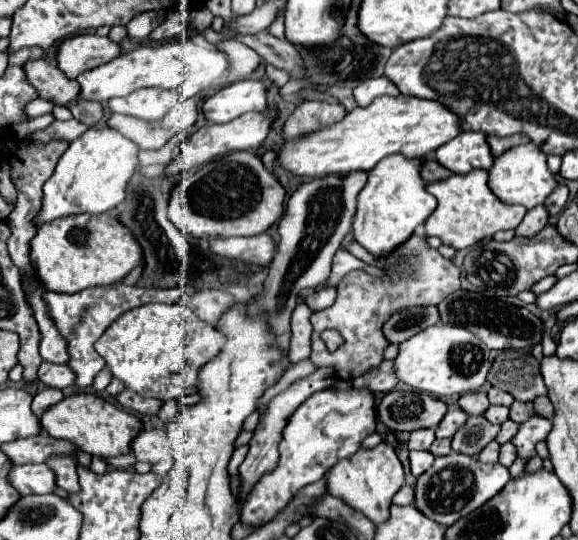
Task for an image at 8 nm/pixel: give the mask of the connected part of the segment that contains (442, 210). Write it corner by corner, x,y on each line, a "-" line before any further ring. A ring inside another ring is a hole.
472,170
464,176
454,174
446,180
432,182
428,186
428,192
436,196
438,206
424,224
426,236
438,236
446,246
452,246
456,250
468,248
484,238
490,238
498,230
516,228
526,214
526,208
508,206
492,194
492,190
488,188
488,172
486,170

